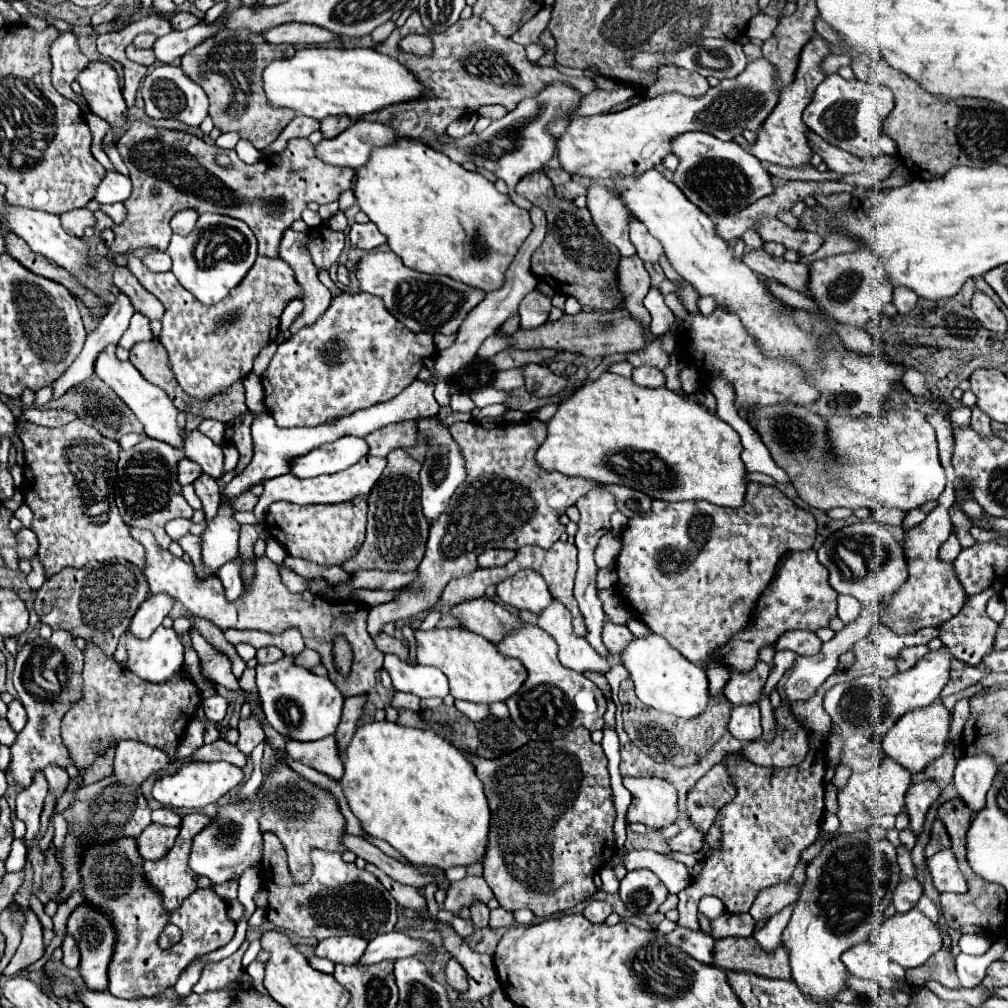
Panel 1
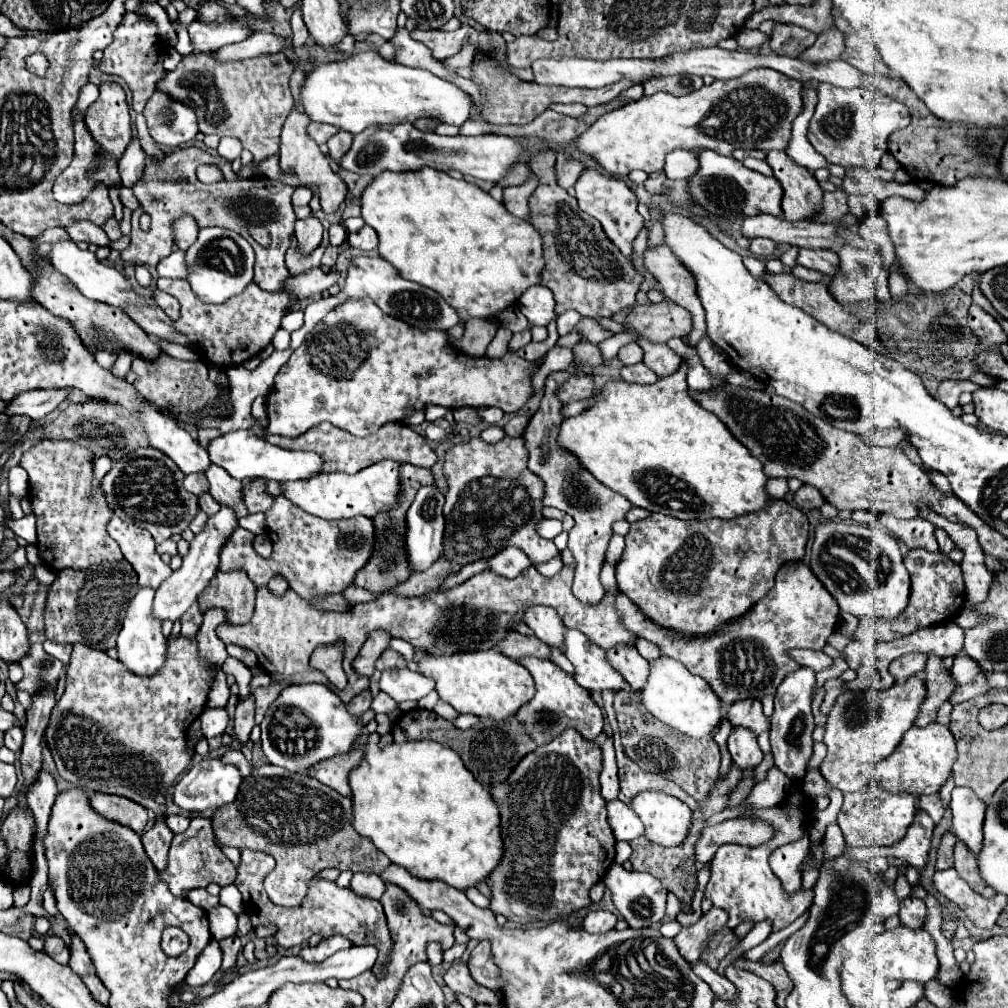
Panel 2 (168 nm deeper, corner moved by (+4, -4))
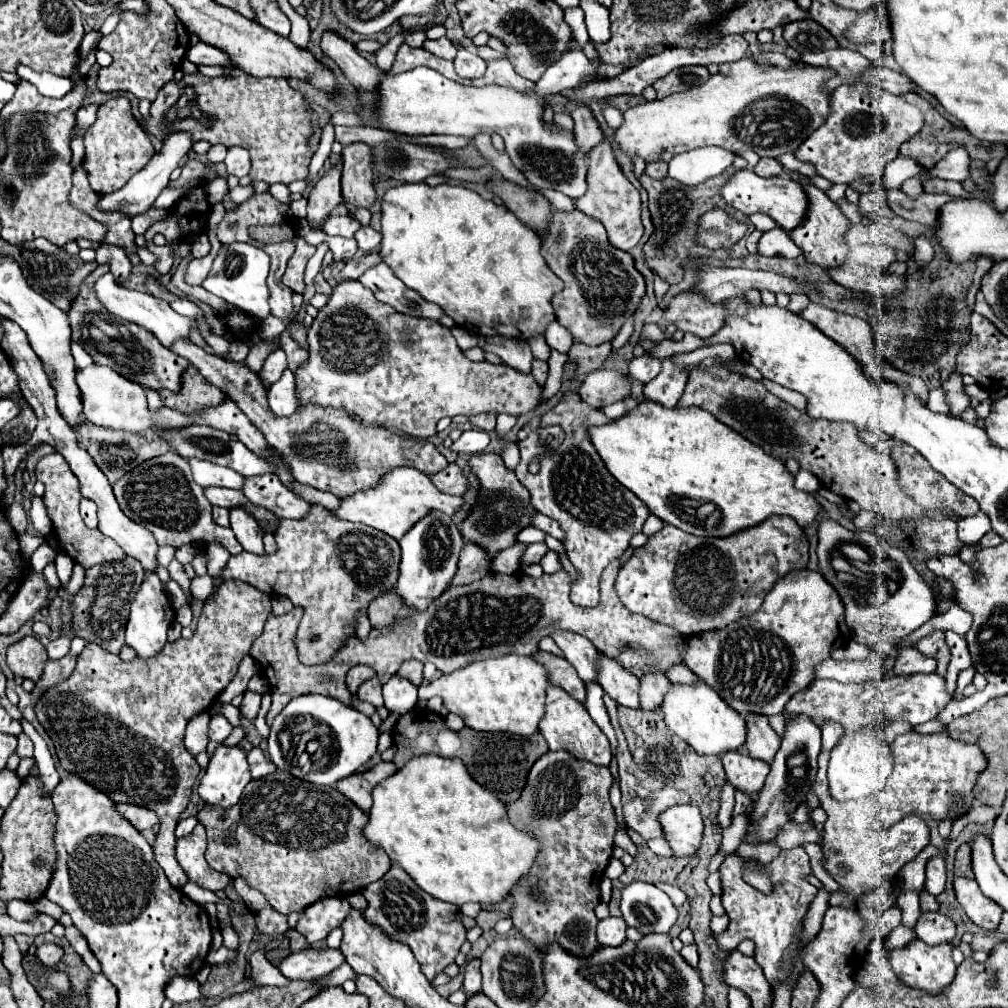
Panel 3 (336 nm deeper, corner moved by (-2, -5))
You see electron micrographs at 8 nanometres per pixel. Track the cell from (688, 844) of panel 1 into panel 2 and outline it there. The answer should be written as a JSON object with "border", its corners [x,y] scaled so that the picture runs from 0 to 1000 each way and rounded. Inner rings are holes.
{"border":[[[733,811],[715,814],[707,820],[699,820],[697,830],[691,834],[689,852],[695,856],[703,856],[709,844],[719,836],[731,838],[757,838],[767,830],[767,820],[753,811]]]}

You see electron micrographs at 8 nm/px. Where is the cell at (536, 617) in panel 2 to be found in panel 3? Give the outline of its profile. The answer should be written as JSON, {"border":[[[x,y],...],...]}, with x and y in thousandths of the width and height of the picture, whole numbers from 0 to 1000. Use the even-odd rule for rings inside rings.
{"border":[[[551,625],[547,629],[551,639],[557,643],[561,655],[570,661],[574,673],[578,677],[590,677],[590,655],[592,655],[592,643],[584,633],[576,629],[568,629],[566,625]]]}

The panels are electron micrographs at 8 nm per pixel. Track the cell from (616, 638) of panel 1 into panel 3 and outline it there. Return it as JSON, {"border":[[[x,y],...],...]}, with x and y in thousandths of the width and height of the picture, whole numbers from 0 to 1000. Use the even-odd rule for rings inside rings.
{"border":[[[644,667],[634,673],[634,692],[636,702],[640,704],[652,704],[656,700],[656,694],[660,687],[664,685],[664,675],[660,669]]]}

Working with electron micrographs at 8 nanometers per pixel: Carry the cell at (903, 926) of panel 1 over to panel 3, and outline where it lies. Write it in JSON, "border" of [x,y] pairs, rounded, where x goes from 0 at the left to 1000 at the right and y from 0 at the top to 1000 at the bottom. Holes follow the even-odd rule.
{"border":[[[908,931],[896,940],[882,942],[882,956],[902,980],[930,986],[947,970],[949,958],[943,952],[943,942],[943,937],[922,938]]]}

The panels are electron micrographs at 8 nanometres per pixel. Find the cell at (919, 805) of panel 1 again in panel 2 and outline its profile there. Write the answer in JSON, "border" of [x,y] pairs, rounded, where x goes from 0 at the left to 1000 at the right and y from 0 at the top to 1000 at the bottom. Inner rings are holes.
{"border":[[[912,805],[908,811],[908,818],[900,824],[900,830],[892,834],[892,838],[884,838],[882,850],[892,850],[908,860],[912,866],[918,862],[922,844],[924,844],[924,828],[926,828],[926,814],[920,807]]]}

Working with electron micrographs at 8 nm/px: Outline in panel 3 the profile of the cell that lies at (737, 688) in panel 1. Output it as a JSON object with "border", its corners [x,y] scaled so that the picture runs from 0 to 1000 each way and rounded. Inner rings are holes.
{"border":[[[743,708],[741,710],[741,734],[739,742],[747,752],[755,752],[759,756],[767,756],[767,750],[775,738],[773,728],[763,720],[761,710]]]}

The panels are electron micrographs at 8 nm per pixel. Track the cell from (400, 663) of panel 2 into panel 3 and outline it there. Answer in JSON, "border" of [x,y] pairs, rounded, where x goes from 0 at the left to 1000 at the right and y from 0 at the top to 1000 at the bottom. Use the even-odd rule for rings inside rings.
{"border":[[[414,655],[400,657],[394,669],[396,669],[396,671],[400,671],[400,673],[404,673],[404,675],[408,675],[412,681],[416,681],[416,679],[418,679],[418,675],[420,675],[420,659],[418,659],[418,657],[414,657]]]}

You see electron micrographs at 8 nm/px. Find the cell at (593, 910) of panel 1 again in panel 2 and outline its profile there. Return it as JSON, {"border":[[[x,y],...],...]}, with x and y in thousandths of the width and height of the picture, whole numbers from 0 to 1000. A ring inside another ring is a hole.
{"border":[[[584,904],[578,912],[578,922],[582,926],[602,926],[610,920],[612,910],[604,904]]]}

